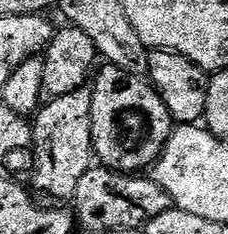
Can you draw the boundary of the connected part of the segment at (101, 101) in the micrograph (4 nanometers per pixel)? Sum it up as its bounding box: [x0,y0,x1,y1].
[92,63,175,174]

